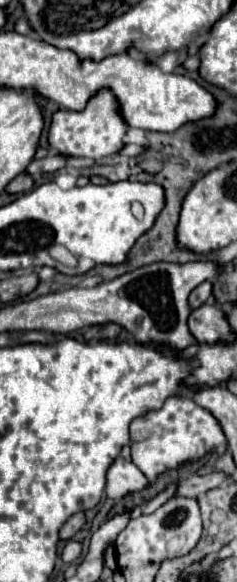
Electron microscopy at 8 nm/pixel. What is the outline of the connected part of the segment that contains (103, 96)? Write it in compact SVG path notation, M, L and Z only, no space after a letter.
M101 88L93 100L81 112L65 112L59 108L51 116L51 126L47 132L47 144L51 152L63 154L67 158L89 158L89 160L105 160L123 150L123 136L127 134L127 124L121 120L121 112L117 112L117 96L109 92L109 88Z

